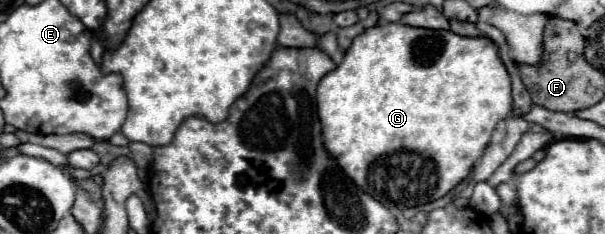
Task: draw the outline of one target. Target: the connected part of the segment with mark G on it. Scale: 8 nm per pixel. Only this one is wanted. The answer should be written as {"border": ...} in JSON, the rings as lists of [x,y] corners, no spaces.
{"border":[[[401,21],[397,23],[387,23],[387,25],[375,25],[361,33],[359,37],[353,39],[353,45],[345,53],[341,65],[333,71],[327,73],[317,87],[317,113],[323,125],[323,141],[327,151],[337,159],[339,167],[369,195],[377,195],[377,201],[385,203],[389,209],[405,209],[405,207],[417,207],[429,201],[435,201],[449,193],[457,183],[461,183],[469,171],[473,169],[473,163],[483,155],[491,133],[499,121],[503,121],[511,113],[511,79],[509,73],[499,57],[497,45],[489,37],[461,37],[453,31],[441,31],[441,29],[421,29],[421,27],[411,27]]]}

